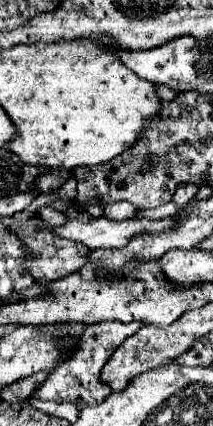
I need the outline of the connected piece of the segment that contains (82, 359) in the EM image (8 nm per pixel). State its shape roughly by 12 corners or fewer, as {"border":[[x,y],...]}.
{"border":[[124,323],[88,325],[80,347],[32,397],[102,403],[112,393],[100,371],[120,347]]}

